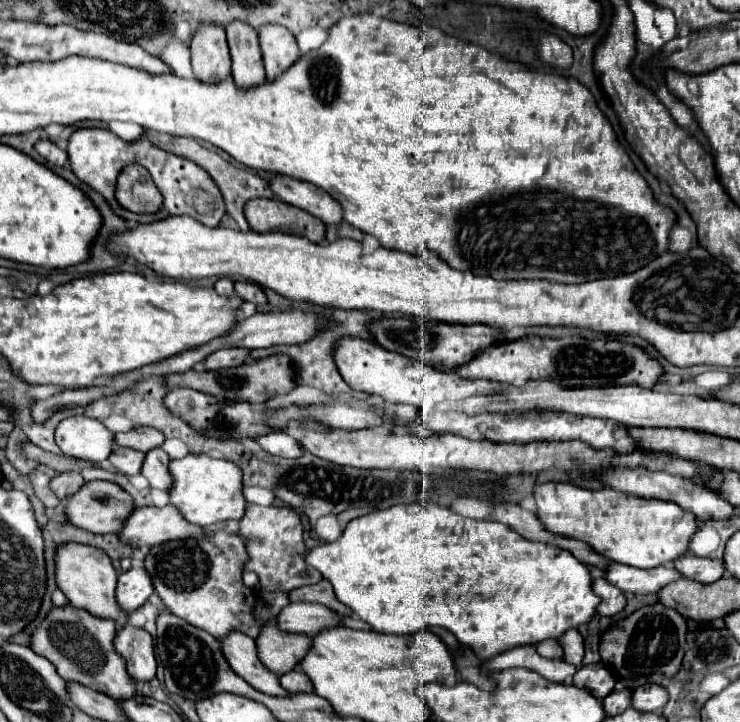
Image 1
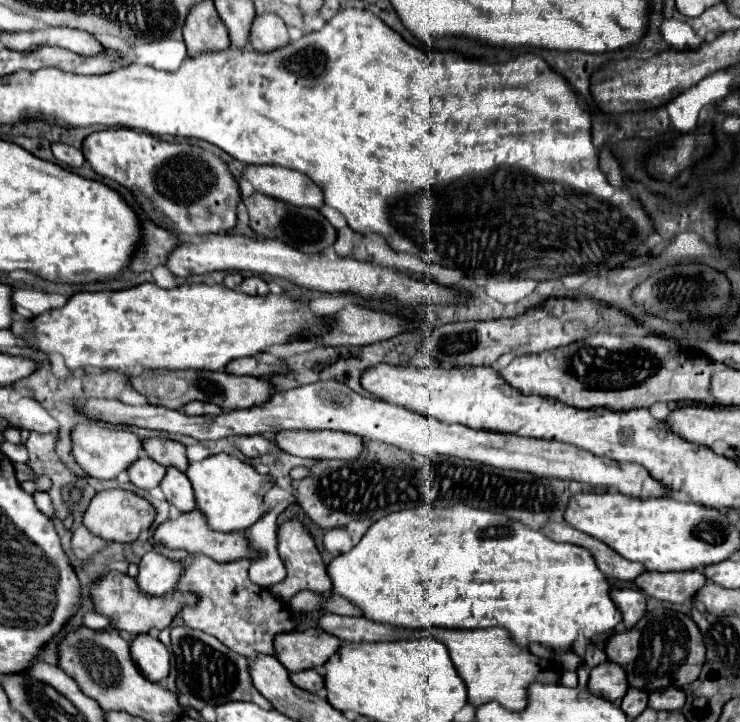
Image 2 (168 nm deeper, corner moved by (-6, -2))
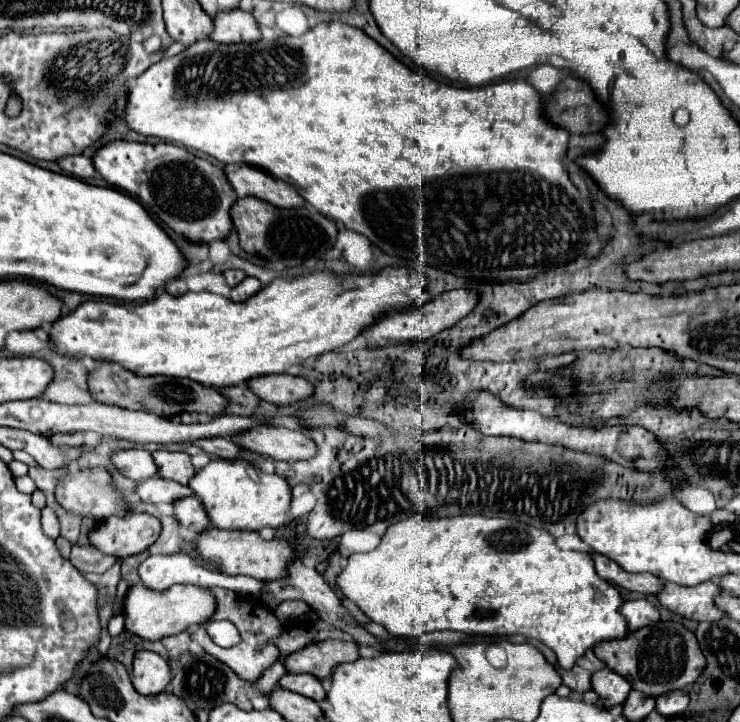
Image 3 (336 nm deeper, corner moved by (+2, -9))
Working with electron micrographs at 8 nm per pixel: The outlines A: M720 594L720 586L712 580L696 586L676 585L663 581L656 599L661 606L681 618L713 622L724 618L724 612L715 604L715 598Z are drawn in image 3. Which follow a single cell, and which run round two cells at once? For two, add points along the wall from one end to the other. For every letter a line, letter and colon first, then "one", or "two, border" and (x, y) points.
A: one

